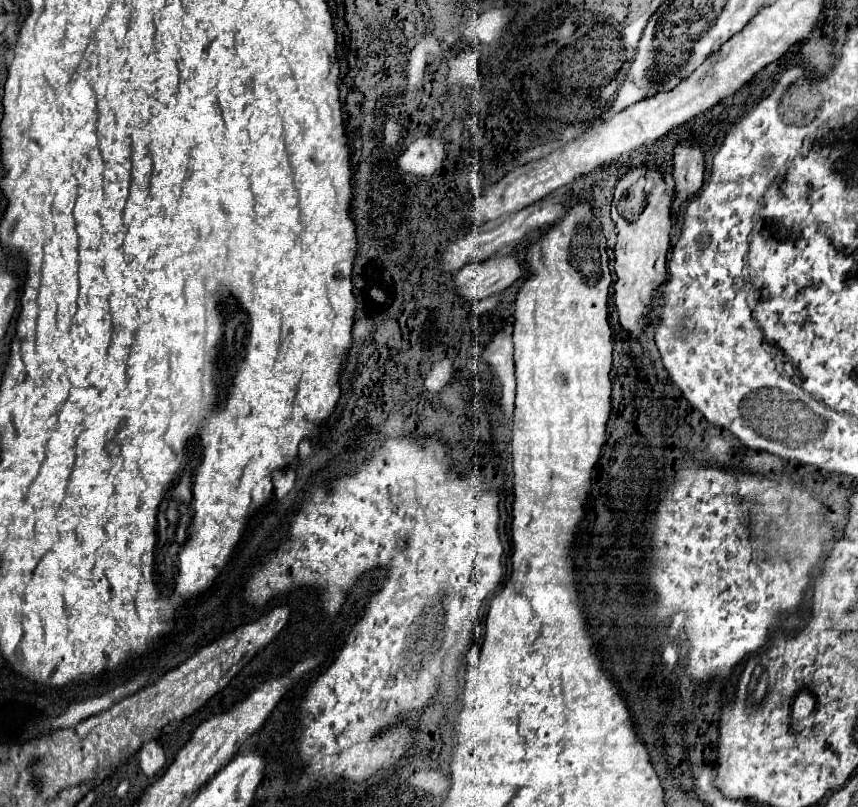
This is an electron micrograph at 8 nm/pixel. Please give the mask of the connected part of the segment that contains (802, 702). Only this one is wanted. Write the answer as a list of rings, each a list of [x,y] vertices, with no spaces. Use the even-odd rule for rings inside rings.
[[[800,691],[792,705],[792,723],[802,721],[814,711],[814,695],[810,691]]]

